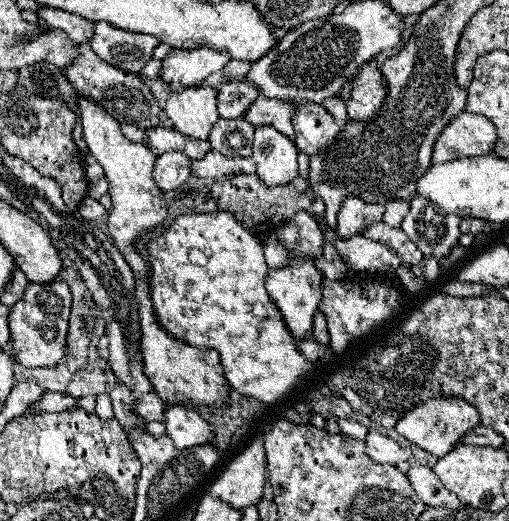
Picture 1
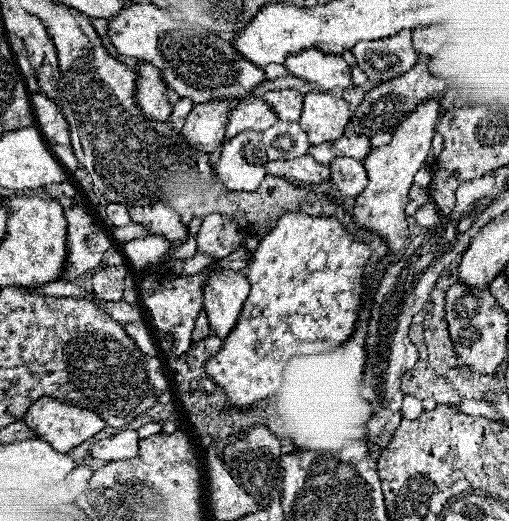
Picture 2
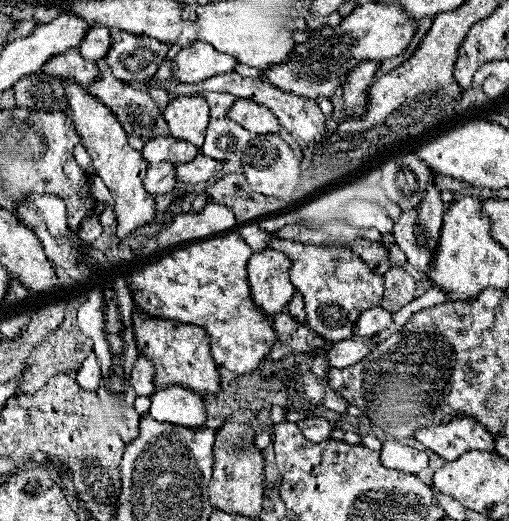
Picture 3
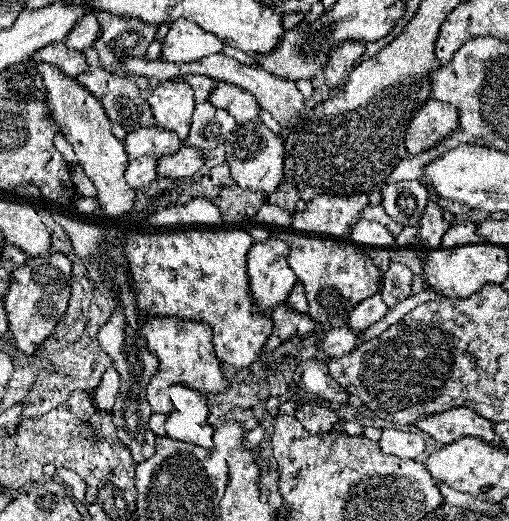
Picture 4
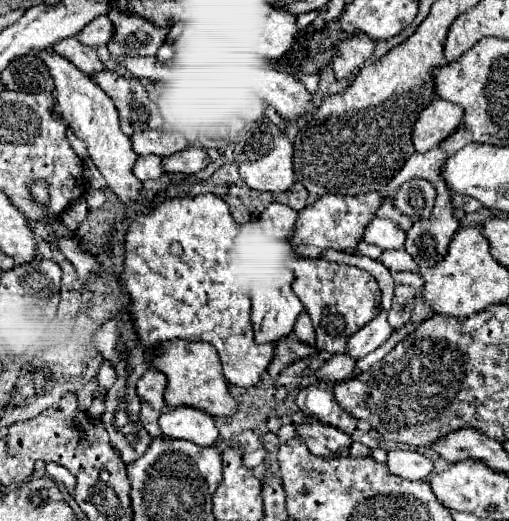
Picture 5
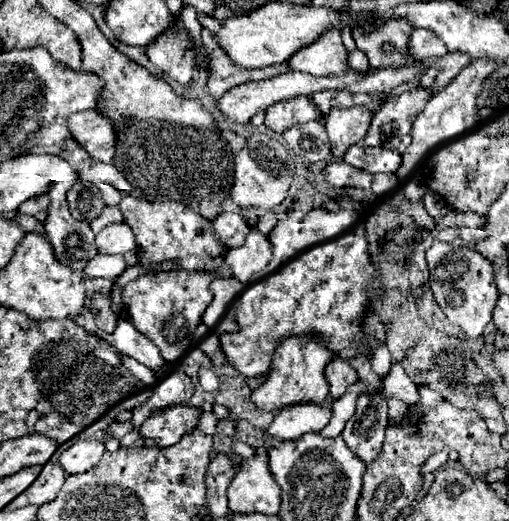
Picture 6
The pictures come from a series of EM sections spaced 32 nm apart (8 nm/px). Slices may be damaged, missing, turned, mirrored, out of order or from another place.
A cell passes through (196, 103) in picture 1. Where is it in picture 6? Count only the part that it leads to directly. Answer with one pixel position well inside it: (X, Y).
(346, 128)

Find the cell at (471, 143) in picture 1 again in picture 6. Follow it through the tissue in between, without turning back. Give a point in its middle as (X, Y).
(94, 134)

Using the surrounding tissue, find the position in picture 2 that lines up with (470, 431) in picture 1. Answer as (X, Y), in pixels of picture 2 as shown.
(33, 426)

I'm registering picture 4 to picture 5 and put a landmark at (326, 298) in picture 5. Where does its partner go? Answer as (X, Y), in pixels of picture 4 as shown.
(321, 272)

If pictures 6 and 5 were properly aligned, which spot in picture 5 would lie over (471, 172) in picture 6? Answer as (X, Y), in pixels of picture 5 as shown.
(39, 182)

